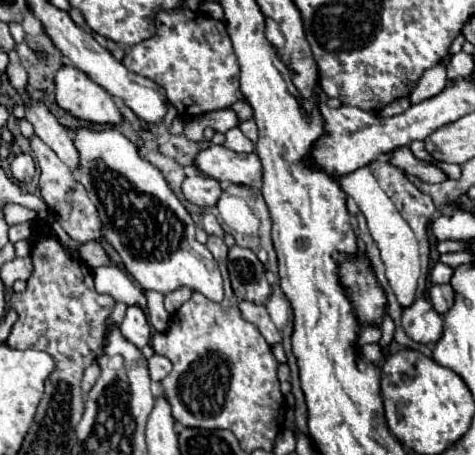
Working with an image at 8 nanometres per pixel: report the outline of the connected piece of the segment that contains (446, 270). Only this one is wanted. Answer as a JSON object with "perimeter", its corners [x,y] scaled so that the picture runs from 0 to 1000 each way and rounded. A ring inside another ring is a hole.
{"perimeter":[[[920,576],[920,580],[912,585],[912,593],[907,593],[907,620],[912,620],[912,624],[937,624],[937,620],[945,620],[949,602],[954,602],[954,593],[949,593],[941,580]]]}

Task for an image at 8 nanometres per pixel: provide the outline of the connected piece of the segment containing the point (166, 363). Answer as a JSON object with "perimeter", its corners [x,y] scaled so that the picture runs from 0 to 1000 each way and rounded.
{"perimeter":[[[322,778],[314,787],[314,822],[318,822],[318,835],[331,835],[331,840],[343,835],[360,818],[360,809],[364,809],[360,791],[347,787],[347,782],[339,782],[339,778]]]}

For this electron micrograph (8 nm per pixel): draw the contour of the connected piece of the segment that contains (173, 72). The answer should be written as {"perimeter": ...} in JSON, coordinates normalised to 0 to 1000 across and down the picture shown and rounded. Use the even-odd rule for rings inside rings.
{"perimeter":[[[389,13],[343,22],[326,44],[331,70],[284,101],[259,127],[259,141],[352,202],[352,220],[373,237],[381,264],[478,237],[512,215],[503,198],[503,136],[465,44],[436,40]]]}

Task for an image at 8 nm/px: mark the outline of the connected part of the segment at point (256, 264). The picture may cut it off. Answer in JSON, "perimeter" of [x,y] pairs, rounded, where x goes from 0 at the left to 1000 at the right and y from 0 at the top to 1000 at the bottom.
{"perimeter":[[[491,541],[482,545],[482,602],[486,629],[499,659],[528,659],[541,668],[558,668],[571,642],[566,620],[558,611],[554,580],[537,563],[533,549]]]}

